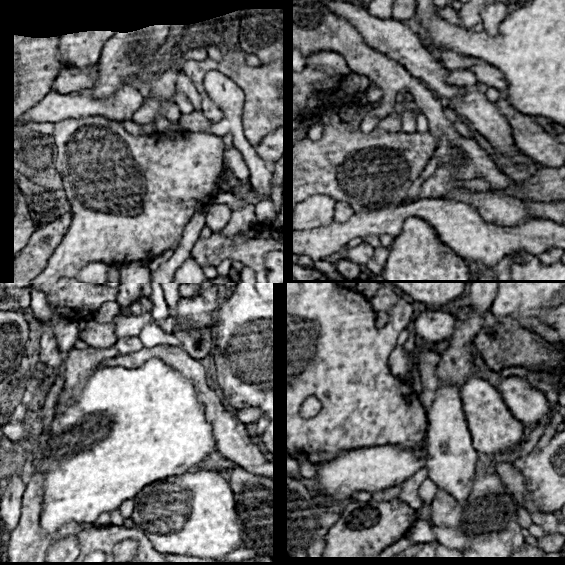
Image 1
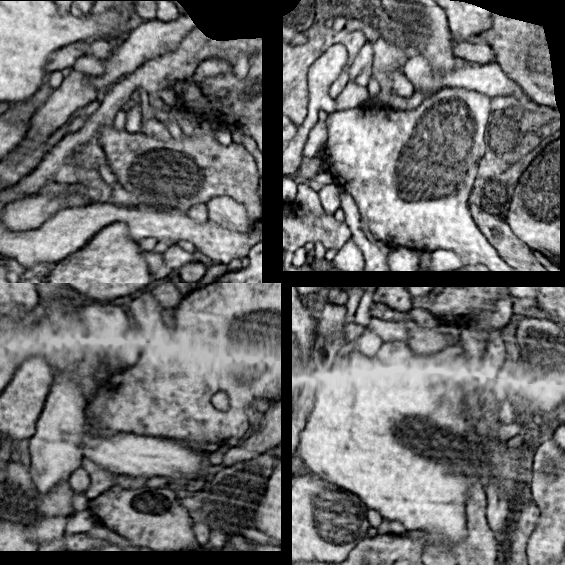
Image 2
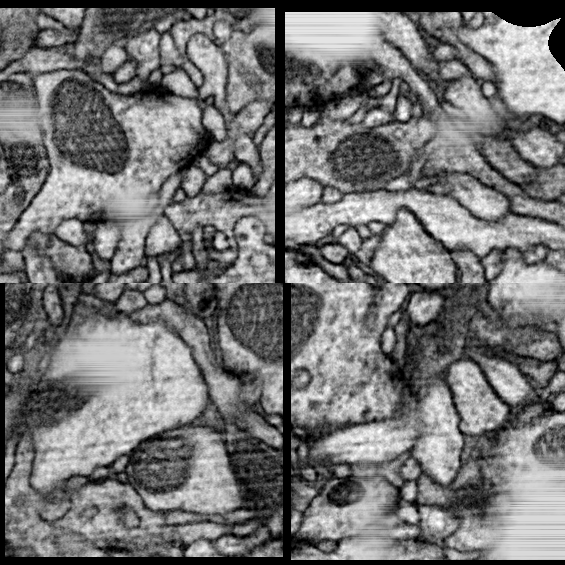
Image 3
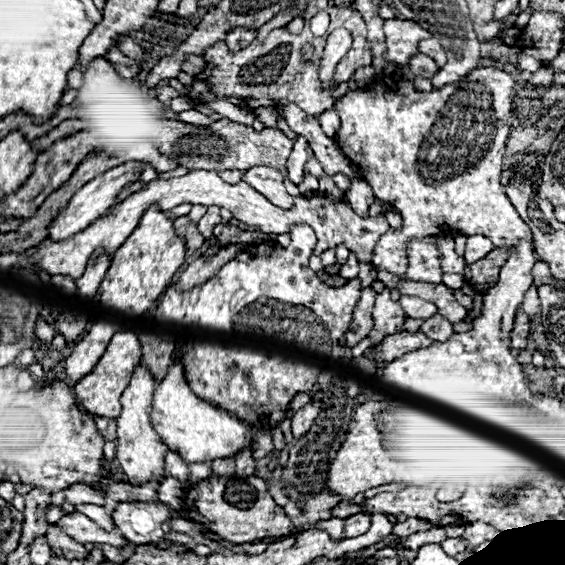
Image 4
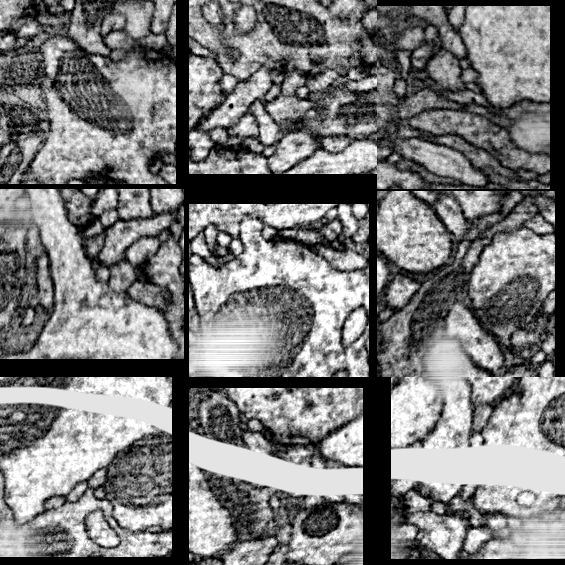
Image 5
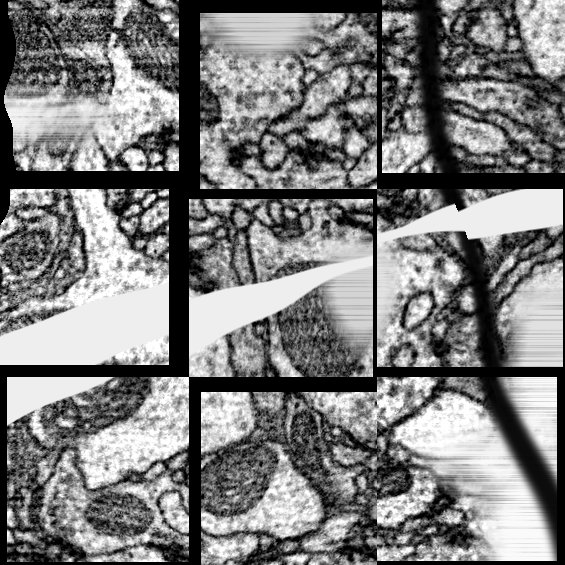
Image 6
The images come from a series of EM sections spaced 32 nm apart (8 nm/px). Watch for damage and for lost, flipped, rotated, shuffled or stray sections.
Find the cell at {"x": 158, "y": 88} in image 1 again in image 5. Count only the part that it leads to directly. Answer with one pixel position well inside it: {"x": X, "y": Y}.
{"x": 139, "y": 17}

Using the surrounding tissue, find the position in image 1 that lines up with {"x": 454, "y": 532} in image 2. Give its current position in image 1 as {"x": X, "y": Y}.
{"x": 50, "y": 530}

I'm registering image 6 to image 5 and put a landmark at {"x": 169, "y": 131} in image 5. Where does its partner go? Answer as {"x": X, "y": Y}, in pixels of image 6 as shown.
{"x": 256, "y": 122}

